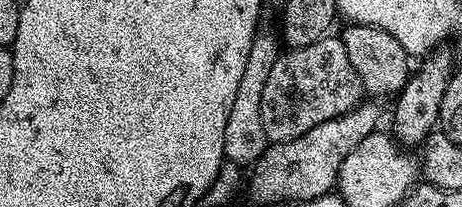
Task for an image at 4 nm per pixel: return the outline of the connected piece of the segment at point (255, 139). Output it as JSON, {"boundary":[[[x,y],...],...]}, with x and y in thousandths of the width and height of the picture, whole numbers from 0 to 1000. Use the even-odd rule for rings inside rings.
{"boundary":[[[574,140],[558,145],[548,179],[543,251],[535,275],[535,309],[526,343],[526,382],[519,391],[517,440],[511,444],[509,498],[502,502],[500,546],[494,560],[491,633],[487,662],[487,763],[513,797],[545,802],[574,739],[582,686],[569,623],[565,565],[565,459],[574,425],[578,377],[591,329],[591,309],[604,271],[602,193],[587,179]]]}

